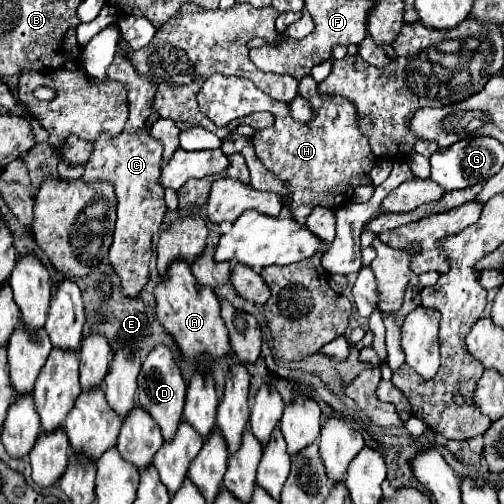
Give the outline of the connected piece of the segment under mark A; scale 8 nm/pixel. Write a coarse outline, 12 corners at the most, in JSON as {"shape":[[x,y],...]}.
{"shape":[[185,259],[155,287],[155,311],[187,361],[231,353],[219,299]]}

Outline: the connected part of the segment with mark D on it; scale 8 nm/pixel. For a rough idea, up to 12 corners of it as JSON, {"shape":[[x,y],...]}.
{"shape":[[167,345],[139,373],[139,405],[173,439],[185,381]]}

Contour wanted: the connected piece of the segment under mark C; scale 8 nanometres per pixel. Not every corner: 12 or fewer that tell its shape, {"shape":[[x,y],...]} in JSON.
{"shape":[[121,49],[107,77],[127,87],[129,119],[93,141],[85,181],[115,185],[109,263],[121,291],[147,283],[167,211],[157,87]]}

